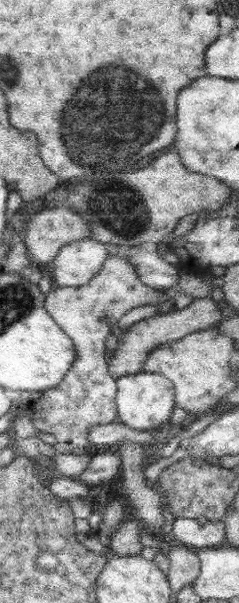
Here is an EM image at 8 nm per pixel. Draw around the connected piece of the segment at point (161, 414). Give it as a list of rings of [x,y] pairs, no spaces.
[[[139,372],[116,379],[117,415],[121,423],[136,430],[157,429],[171,419],[175,403],[175,387],[158,373]]]

